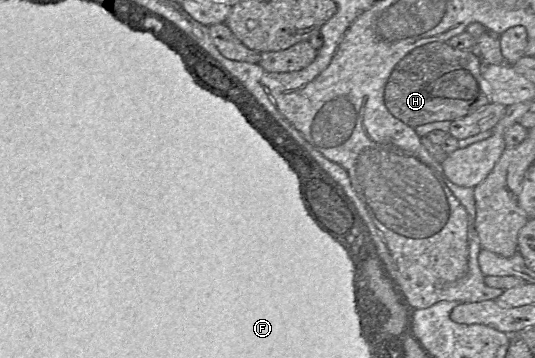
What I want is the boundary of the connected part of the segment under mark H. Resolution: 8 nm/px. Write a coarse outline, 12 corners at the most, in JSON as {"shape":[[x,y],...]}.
{"shape":[[447,42],[418,47],[385,85],[412,128],[489,104],[483,64]]}

